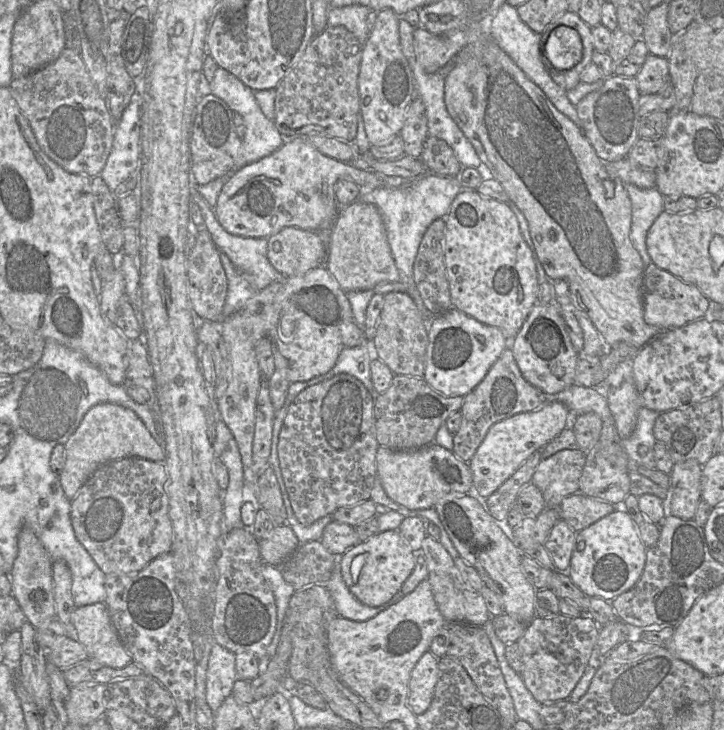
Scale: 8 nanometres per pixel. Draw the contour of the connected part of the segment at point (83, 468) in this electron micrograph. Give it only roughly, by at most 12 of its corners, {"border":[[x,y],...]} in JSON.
{"border":[[90,408],[64,446],[69,500],[101,465],[165,452],[132,410]]}

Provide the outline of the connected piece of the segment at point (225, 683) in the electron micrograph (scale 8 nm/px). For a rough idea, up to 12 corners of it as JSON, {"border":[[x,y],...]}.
{"border":[[214,643],[206,675],[213,713],[232,695],[235,654]]}

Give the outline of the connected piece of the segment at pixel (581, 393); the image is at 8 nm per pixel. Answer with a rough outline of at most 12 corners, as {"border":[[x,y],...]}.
{"border":[[574,383],[554,395],[572,414],[594,412],[615,425],[599,388]]}

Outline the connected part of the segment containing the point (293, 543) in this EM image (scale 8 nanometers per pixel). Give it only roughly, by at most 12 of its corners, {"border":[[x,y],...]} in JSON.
{"border":[[288,524],[258,541],[263,563],[280,566],[300,545]]}

